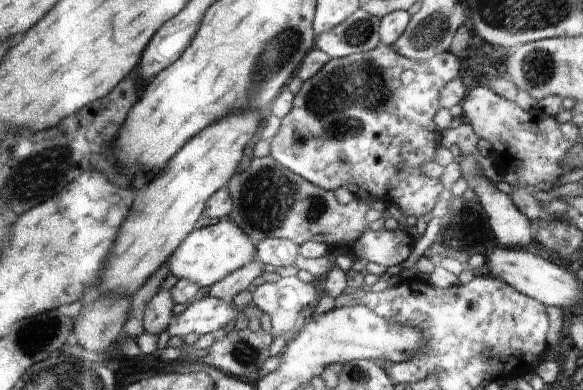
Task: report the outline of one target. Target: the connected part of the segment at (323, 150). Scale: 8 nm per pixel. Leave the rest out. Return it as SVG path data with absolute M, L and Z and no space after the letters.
M382 42L377 48L370 50L369 52L355 53L351 56L346 56L345 58L329 59L329 62L321 68L315 76L309 78L309 80L304 81L301 89L294 95L293 108L291 112L286 114L283 118L280 118L280 127L277 134L269 141L271 158L278 161L278 163L299 174L299 176L305 178L305 180L310 181L311 184L319 186L319 188L327 188L327 190L337 190L339 186L345 186L347 190L351 190L357 199L371 200L376 205L380 205L386 201L393 204L397 204L401 209L401 212L405 216L415 216L415 218L421 218L421 216L427 216L431 212L431 208L435 206L441 190L444 190L443 184L441 184L441 179L429 178L423 174L423 166L433 162L435 158L435 150L439 146L439 129L435 124L434 116L439 110L439 92L441 88L447 84L453 78L459 76L459 60L455 58L452 53L439 54L439 56L433 56L429 60L411 60L406 56L401 56L398 52L395 52L394 48L391 46L384 45Z

